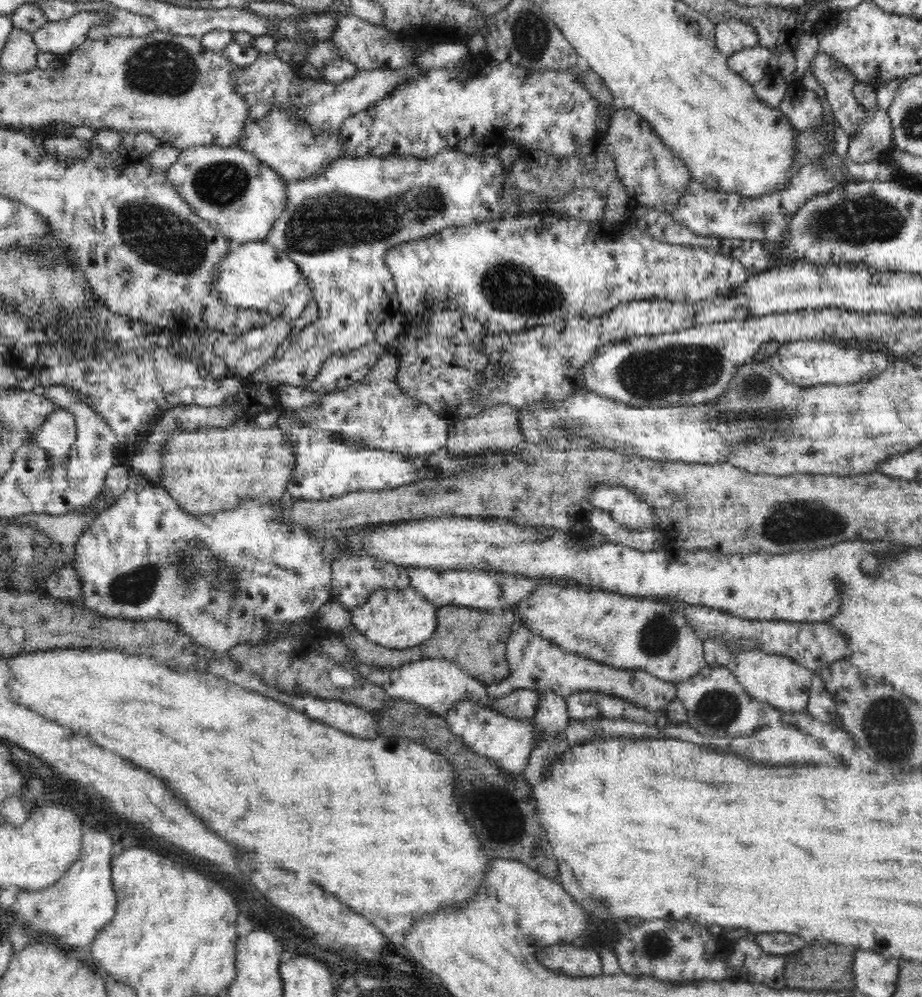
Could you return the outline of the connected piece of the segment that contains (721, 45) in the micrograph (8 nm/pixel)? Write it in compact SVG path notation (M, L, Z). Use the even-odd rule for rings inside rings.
M730 18L716 24L715 44L723 55L729 57L742 49L758 46L758 36L747 22Z

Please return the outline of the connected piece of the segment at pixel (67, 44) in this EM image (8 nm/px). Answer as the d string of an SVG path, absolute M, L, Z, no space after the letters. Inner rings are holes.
M104 6L101 10L79 12L70 19L58 20L58 22L48 21L42 28L33 32L34 45L38 47L39 52L50 52L60 56L67 56L75 51L78 46L87 41L87 34L94 26L104 26L110 22L110 14L104 12Z

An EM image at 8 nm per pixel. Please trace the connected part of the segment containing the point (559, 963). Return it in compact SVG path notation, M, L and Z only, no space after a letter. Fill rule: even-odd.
M558 944L550 948L542 948L538 952L538 960L556 972L568 974L568 976L598 976L602 974L602 962L596 950L588 948L576 948L572 944Z

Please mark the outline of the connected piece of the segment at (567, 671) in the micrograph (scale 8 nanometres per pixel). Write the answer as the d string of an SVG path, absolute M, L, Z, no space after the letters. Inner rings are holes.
M518 619L507 638L505 657L509 663L509 675L498 684L487 685L491 698L501 699L518 689L554 691L560 696L575 692L603 692L628 700L649 711L664 712L667 704L677 698L676 683L660 680L645 670L614 668L597 660L563 651L546 638L532 632L526 623Z

